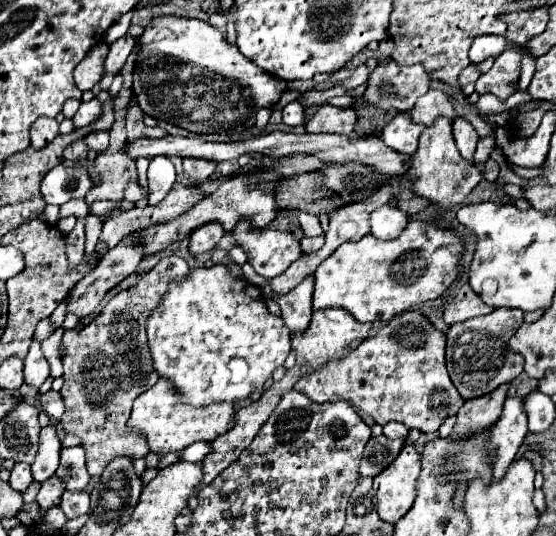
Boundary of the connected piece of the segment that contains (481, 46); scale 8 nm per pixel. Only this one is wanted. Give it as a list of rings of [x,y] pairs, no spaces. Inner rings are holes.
[[[485,34],[485,36],[475,38],[475,42],[473,42],[471,50],[469,50],[469,60],[471,60],[473,64],[479,64],[479,62],[483,62],[485,58],[495,56],[495,54],[507,50],[507,48],[513,48],[513,46],[511,46],[509,42],[503,42],[503,38],[495,38],[495,36],[487,36],[487,34]]]

